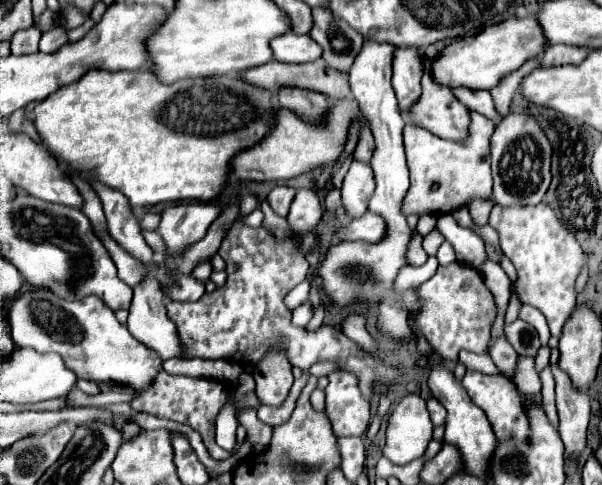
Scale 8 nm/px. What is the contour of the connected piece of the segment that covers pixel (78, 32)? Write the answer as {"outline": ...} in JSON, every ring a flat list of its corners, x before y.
{"outline":[[88,18,82,26,78,26,78,28,67,31,68,39,70,42,78,42,78,40,82,40,88,32,90,32,90,28,94,26,94,20,92,18]]}

